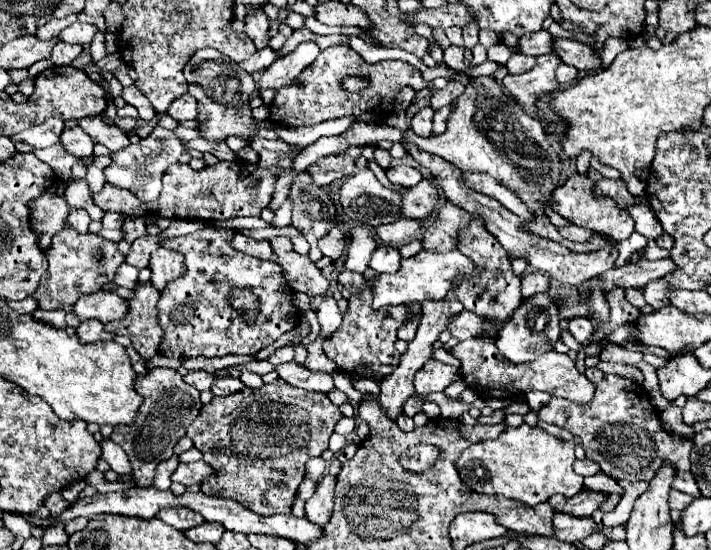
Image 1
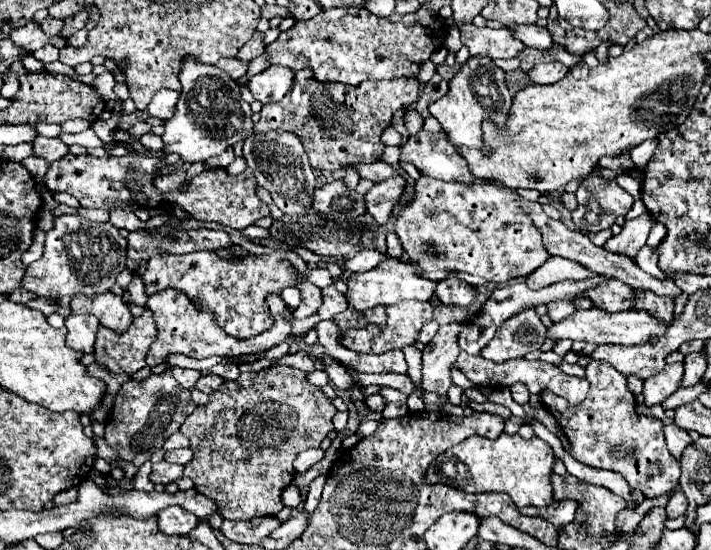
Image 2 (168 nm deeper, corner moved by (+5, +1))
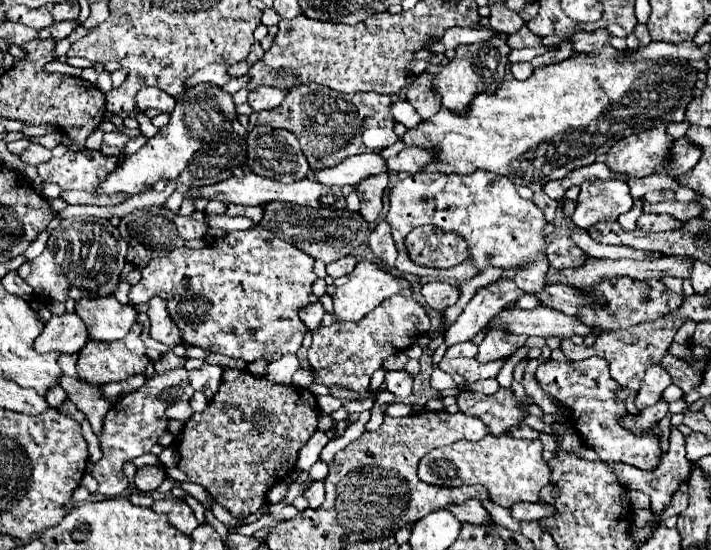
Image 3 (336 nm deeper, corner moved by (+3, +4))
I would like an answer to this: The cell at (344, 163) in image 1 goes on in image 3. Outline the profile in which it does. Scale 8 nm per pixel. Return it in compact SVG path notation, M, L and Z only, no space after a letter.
M310 84L292 88L278 110L258 114L256 126L290 130L302 144L310 168L332 168L348 156L380 152L398 140L392 130L394 118L390 116L390 104L396 100L398 96L384 96L374 92L342 94L320 84Z

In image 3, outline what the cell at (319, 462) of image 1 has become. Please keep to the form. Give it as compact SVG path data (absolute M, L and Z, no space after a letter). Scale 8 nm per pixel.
M318 430L318 432L312 434L312 438L304 444L304 448L300 448L300 452L298 452L298 466L300 466L304 472L308 472L310 466L312 466L314 462L318 462L318 456L320 456L322 448L328 444L328 440L330 440L330 438L326 436L326 432Z

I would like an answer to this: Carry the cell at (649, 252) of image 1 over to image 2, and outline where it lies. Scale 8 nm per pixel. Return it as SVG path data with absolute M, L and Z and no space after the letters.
M642 213L640 217L626 221L622 225L622 231L614 235L612 239L608 239L604 249L610 253L626 255L626 257L636 257L636 253L646 245L652 225L654 225L654 219L650 219L648 213Z

